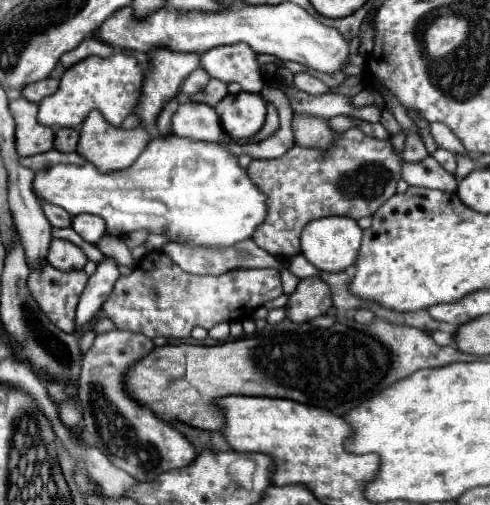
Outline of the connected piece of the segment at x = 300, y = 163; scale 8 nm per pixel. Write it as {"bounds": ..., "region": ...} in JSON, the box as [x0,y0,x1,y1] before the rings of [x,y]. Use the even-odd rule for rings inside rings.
{"bounds":[246,128,402,260],"region":[[[350,128],[332,138],[328,150],[294,146],[274,160],[252,160],[246,168],[248,178],[264,192],[268,216],[256,228],[252,240],[282,260],[300,254],[302,228],[324,216],[350,216],[354,220],[372,216],[394,192],[400,180],[402,156],[394,152],[390,140],[376,140]]]}

